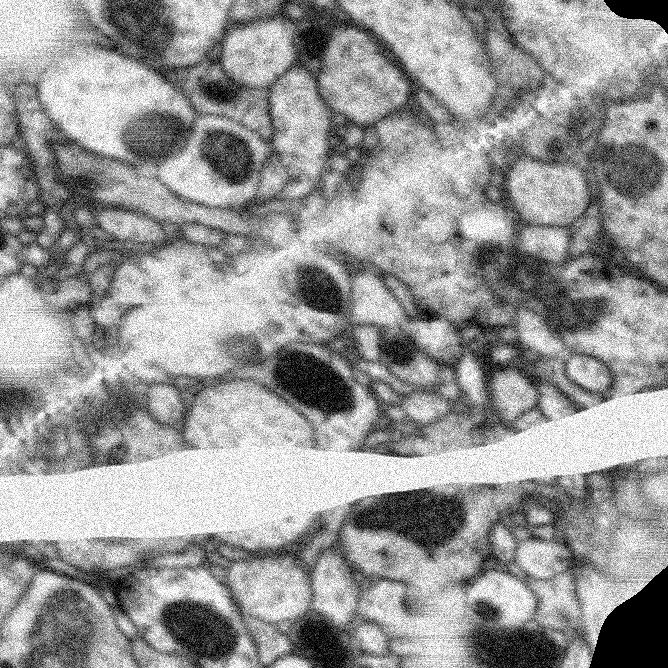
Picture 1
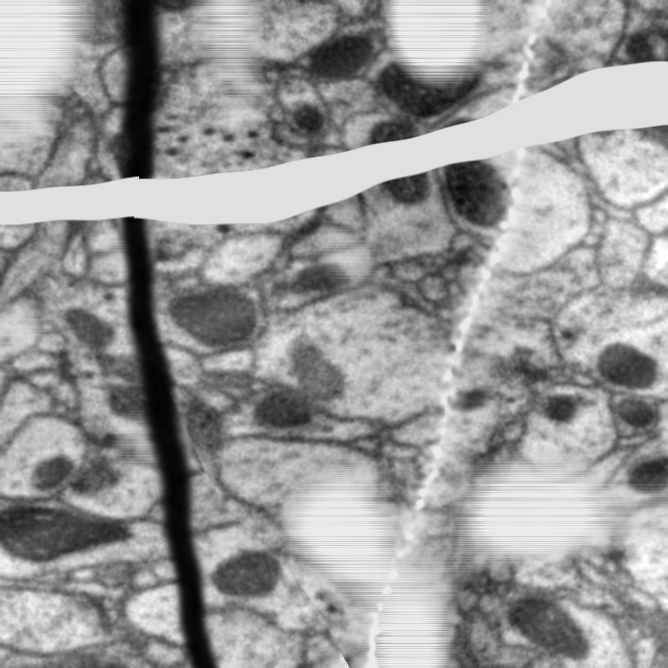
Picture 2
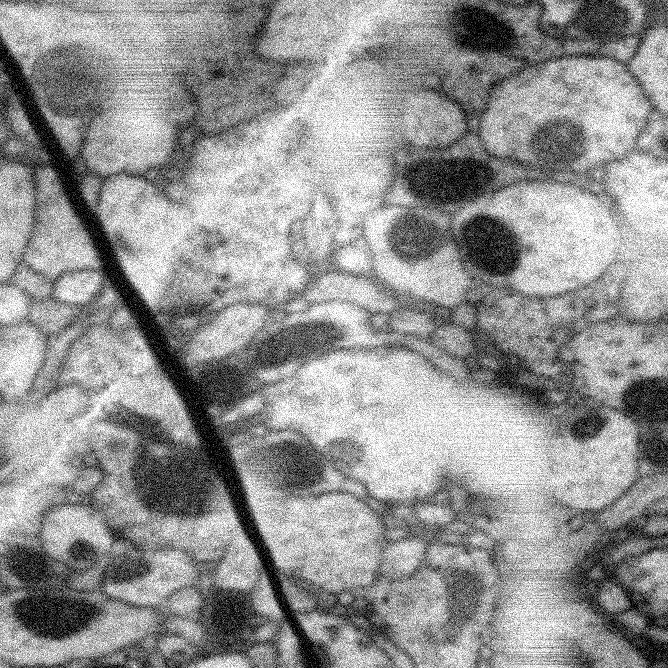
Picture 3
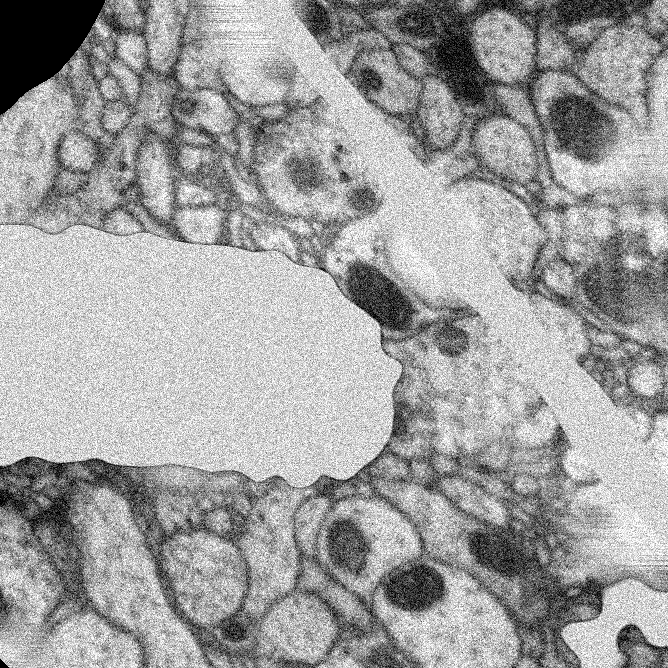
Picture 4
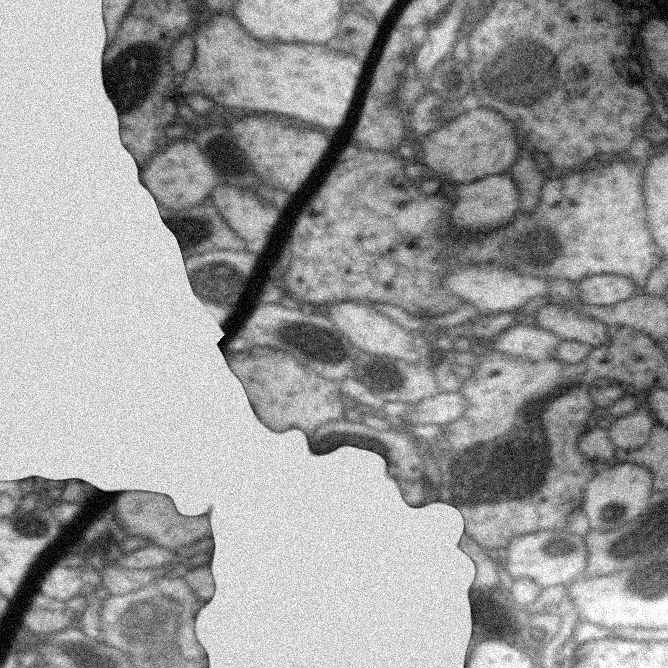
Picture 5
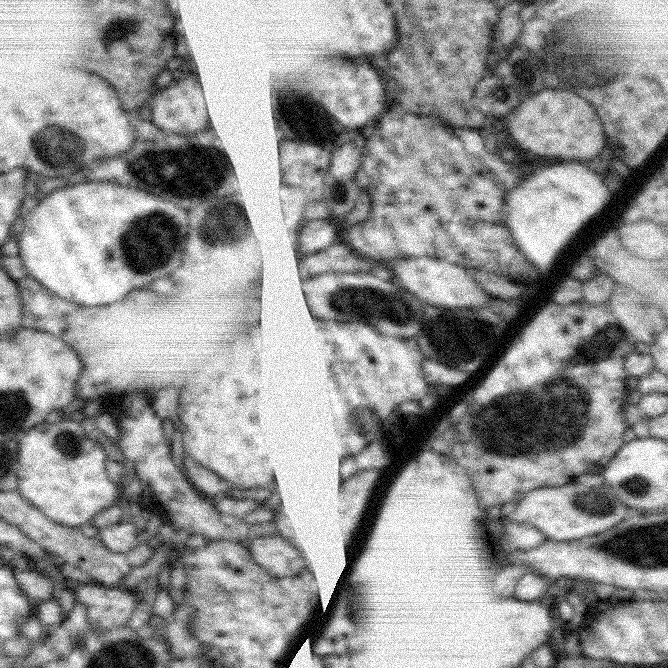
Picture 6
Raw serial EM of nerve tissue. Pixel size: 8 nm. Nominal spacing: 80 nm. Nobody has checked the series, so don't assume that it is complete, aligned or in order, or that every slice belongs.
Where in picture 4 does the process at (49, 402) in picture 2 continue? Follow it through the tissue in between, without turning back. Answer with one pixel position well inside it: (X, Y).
(197, 67)

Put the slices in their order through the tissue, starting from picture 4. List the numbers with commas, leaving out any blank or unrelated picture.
4, 1, 5, 3, 6, 2

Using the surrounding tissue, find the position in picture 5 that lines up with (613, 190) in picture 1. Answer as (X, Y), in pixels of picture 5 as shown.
(523, 105)

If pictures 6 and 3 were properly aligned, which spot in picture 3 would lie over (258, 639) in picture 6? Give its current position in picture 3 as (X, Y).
(441, 640)

